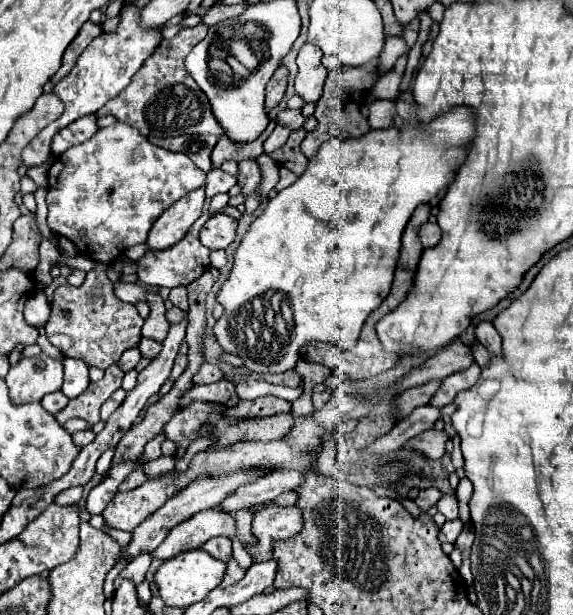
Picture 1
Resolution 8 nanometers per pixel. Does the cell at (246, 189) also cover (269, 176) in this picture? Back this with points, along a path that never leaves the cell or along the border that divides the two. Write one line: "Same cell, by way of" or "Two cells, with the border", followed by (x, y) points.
Two cells, with the border (254, 160), (259, 165), (259, 170), (261, 173), (261, 183), (256, 193)

